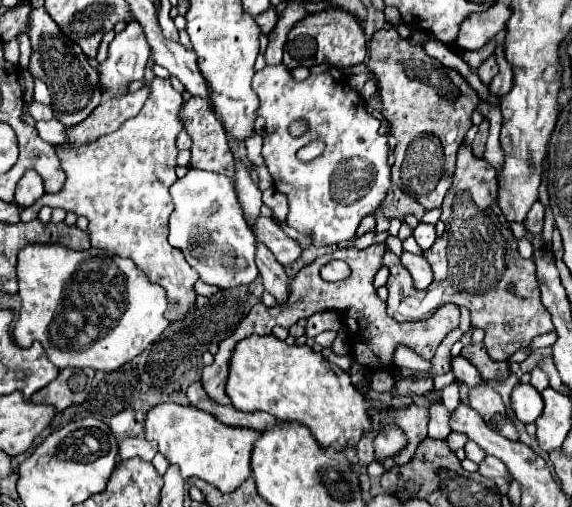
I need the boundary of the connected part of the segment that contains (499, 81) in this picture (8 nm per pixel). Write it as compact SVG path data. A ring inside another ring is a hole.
M503 44L497 46L495 56L497 56L497 62L499 62L499 74L491 80L491 84L489 84L487 88L489 88L491 94L495 94L497 98L501 98L501 96L505 96L505 94L511 90L511 86L513 86L513 72L511 72L511 66L507 64L507 60L505 60L505 56L503 56Z

